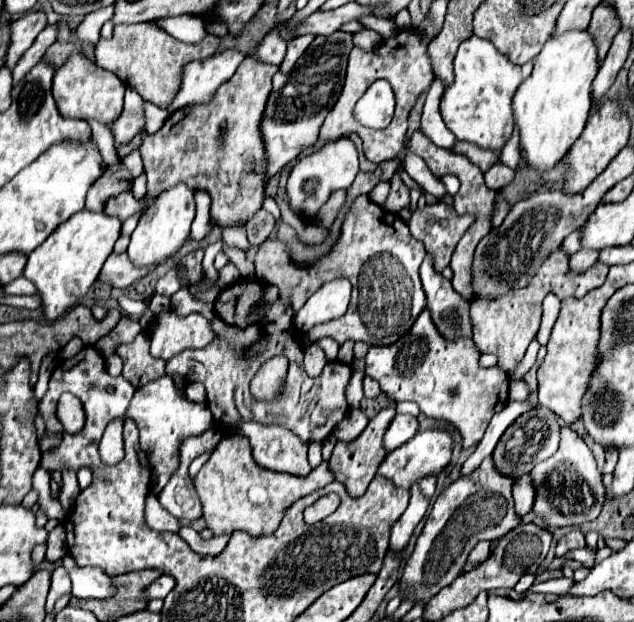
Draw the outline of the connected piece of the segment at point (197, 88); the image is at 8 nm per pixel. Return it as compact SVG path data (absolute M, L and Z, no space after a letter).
M228 49L206 61L192 61L184 65L180 89L170 101L168 113L182 109L186 105L206 105L208 101L212 101L216 89L234 75L242 59L244 53Z

